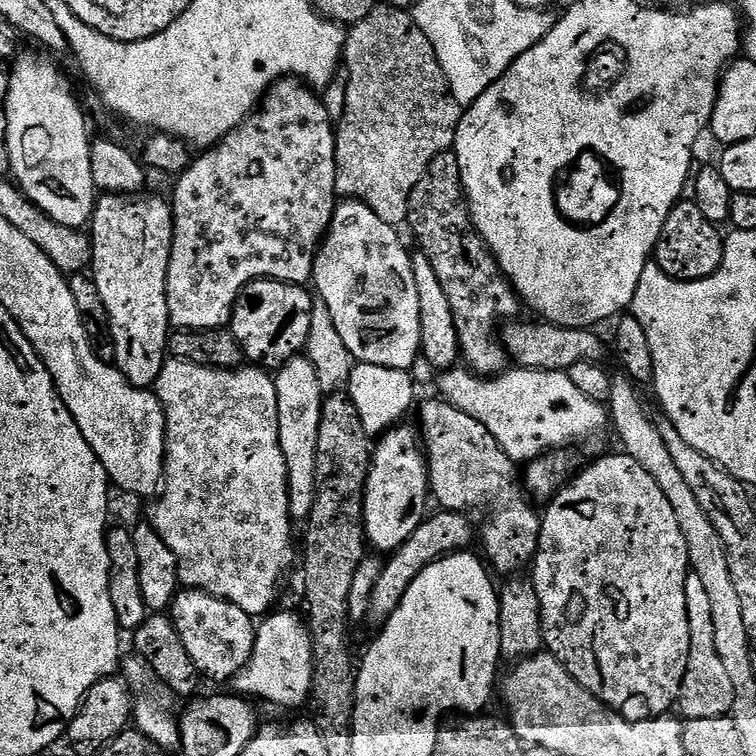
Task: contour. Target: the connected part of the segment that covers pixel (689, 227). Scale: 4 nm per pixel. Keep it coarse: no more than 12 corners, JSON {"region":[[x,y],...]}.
{"region":[[695,200],[662,226],[654,263],[674,280],[720,269],[725,237]]}

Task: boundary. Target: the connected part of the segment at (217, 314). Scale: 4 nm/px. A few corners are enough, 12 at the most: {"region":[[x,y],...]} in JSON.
{"region":[[299,78],[179,173],[173,329],[307,285],[334,116]]}

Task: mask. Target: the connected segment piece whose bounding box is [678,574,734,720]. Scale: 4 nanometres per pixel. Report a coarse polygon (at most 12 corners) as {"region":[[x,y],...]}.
{"region":[[686,578],[690,654],[678,708],[727,716],[734,686],[714,646],[710,598]]}

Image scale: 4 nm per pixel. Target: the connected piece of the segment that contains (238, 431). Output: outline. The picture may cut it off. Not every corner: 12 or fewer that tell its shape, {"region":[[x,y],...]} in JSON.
{"region":[[169,359],[150,523],[185,589],[273,611],[294,521],[278,390]]}

